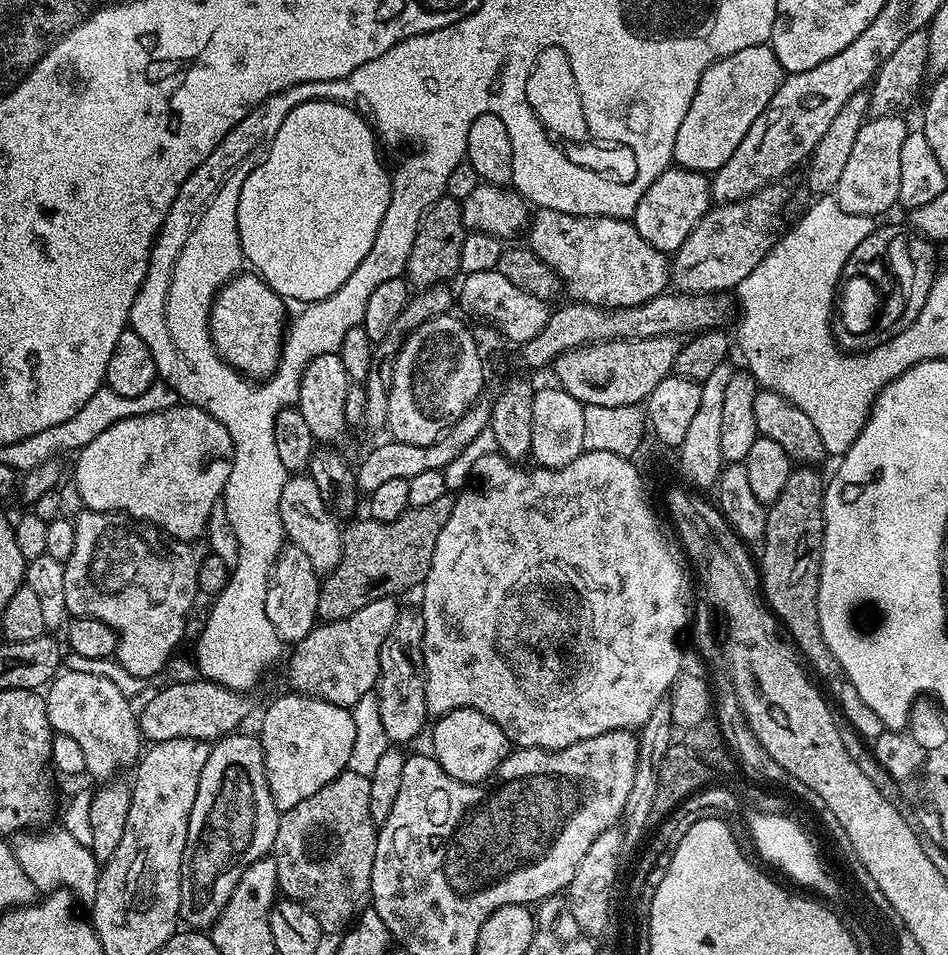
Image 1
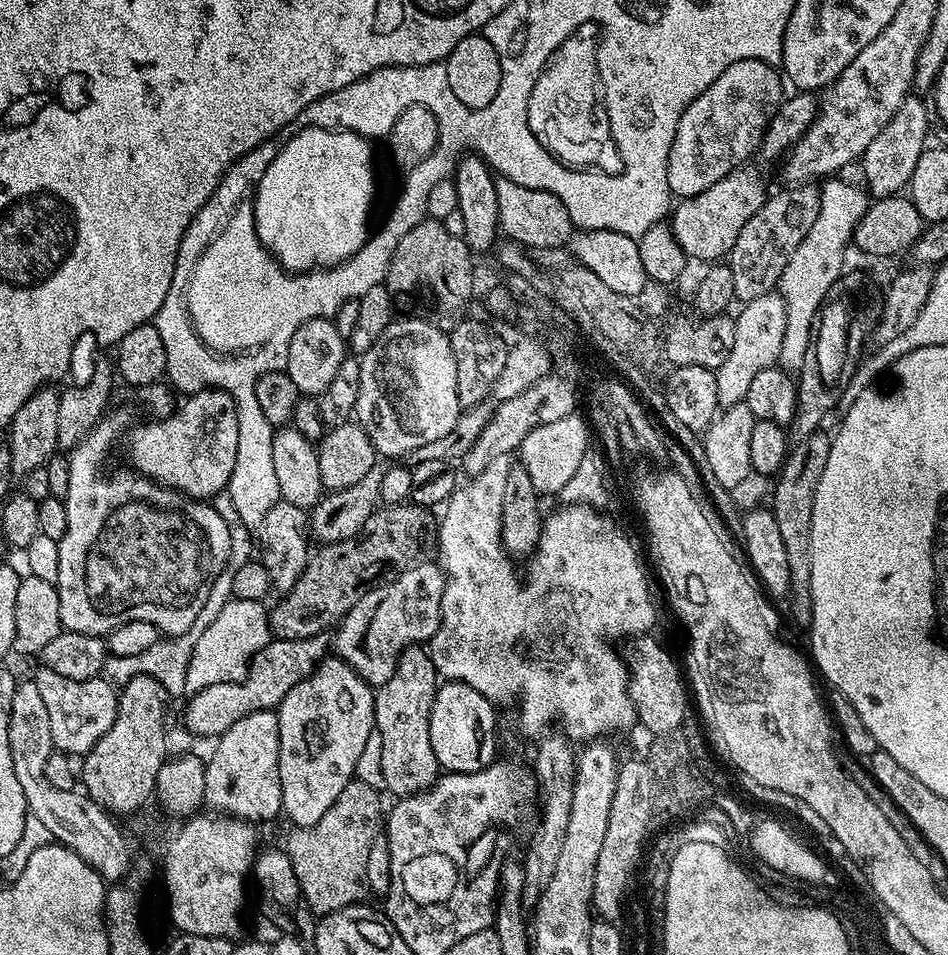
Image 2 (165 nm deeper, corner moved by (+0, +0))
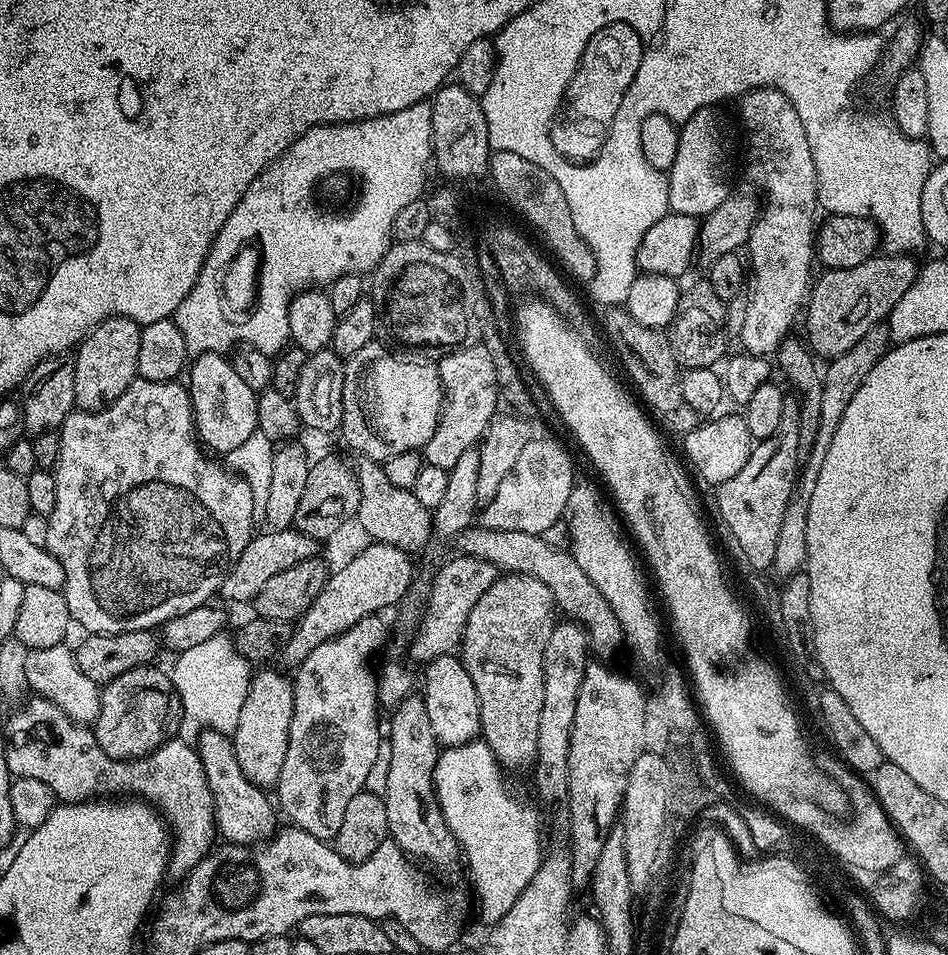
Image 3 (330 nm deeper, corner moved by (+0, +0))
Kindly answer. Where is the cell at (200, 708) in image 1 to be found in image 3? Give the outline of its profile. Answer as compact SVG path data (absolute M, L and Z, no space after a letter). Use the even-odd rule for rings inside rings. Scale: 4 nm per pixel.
M365 543L365 548L353 560L348 560L340 569L329 575L323 590L314 598L314 602L306 610L306 614L295 621L290 642L282 649L282 660L291 666L298 666L310 654L310 650L318 650L322 642L330 642L338 634L350 630L362 618L383 613L383 608L391 604L399 605L408 587L412 584L413 557L398 546Z

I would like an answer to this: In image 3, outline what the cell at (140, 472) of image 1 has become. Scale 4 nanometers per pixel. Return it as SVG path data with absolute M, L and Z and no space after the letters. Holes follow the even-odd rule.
M218 352L199 353L191 361L192 410L196 417L196 434L201 445L213 448L220 454L234 450L234 446L242 446L250 434L258 431L258 410L256 409L256 393L246 382L242 382L238 370L234 370L231 359Z

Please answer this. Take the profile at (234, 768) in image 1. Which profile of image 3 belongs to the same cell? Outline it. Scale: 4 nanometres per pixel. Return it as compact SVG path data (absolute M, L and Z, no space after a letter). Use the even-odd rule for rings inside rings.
M260 670L252 677L242 714L238 714L238 726L230 733L234 754L242 774L265 790L279 784L282 762L286 762L286 746L290 738L290 722L294 718L293 681L280 672Z

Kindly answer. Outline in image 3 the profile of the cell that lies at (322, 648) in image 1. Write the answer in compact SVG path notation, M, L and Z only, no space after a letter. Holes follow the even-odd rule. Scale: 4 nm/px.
M456 554L453 560L442 565L432 580L432 593L428 596L428 613L425 616L423 613L418 624L420 630L412 640L413 658L427 662L439 656L455 653L464 639L470 610L474 610L478 598L482 598L482 594L486 594L486 590L490 590L490 586L497 579L496 565L482 558Z

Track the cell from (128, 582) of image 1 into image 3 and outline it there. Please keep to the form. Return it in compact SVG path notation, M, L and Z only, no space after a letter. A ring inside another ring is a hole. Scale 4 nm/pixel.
M137 378L137 379L135 379L135 380L133 380L133 381L132 381L132 384L131 384L131 385L130 385L130 386L129 386L129 387L128 387L128 389L126 389L126 391L125 391L125 392L123 392L123 393L122 393L122 395L121 395L121 396L119 396L119 397L118 397L118 398L117 398L117 399L116 399L116 400L115 400L115 402L113 402L113 403L112 403L112 404L109 404L109 405L108 405L108 407L107 407L107 408L103 408L103 410L101 410L101 412L86 412L86 411L83 411L83 410L73 410L73 411L72 411L72 413L71 413L71 414L69 414L69 415L68 415L68 416L67 416L67 418L66 418L66 419L65 419L65 420L64 420L64 422L63 422L63 424L61 424L61 425L60 425L60 427L59 427L59 429L58 429L58 431L59 431L59 434L60 434L60 453L59 453L59 454L58 454L58 462L57 462L57 463L56 463L56 467L55 467L55 469L54 469L54 475L55 475L55 478L56 478L56 481L57 481L57 482L58 482L58 499L57 499L57 500L56 500L56 501L54 501L54 510L53 510L53 511L52 511L52 513L51 513L51 514L50 514L50 515L48 515L48 517L47 517L47 518L48 518L48 529L47 529L47 530L46 530L46 547L47 547L47 549L48 549L48 552L49 552L49 553L50 553L50 554L54 554L54 558L58 558L58 562L62 562L62 570L63 570L63 571L64 571L64 587L63 587L63 589L62 589L62 591L63 591L63 593L64 593L64 597L65 597L65 598L66 598L66 606L67 606L67 607L68 607L68 609L69 609L69 610L70 610L70 614L71 614L71 615L72 615L72 619L73 619L73 621L75 621L75 623L76 623L76 624L77 624L77 625L79 625L79 624L81 624L81 626L82 626L82 627L84 627L84 628L85 628L85 630L84 630L84 632L85 632L85 633L88 633L88 634L99 634L99 635L102 635L102 636L113 636L113 635L114 635L114 634L118 634L118 633L119 633L119 632L129 632L129 631L130 631L130 630L156 630L156 629L159 629L159 628L160 628L160 627L161 627L161 626L163 626L163 624L165 624L165 622L167 622L167 620L169 620L169 619L170 619L170 618L178 618L178 614L186 614L186 613L187 613L187 612L189 612L189 611L190 611L190 610L194 610L194 609L195 609L195 608L197 608L197 607L198 607L198 606L202 606L202 605L203 605L203 604L208 604L208 603L209 603L209 601L211 601L211 599L210 599L210 598L211 598L211 596L212 596L212 595L213 595L213 596L214 596L214 597L215 597L215 596L216 596L216 595L217 595L217 593L219 593L219 590L220 590L220 583L221 583L221 582L222 582L222 581L223 581L223 580L224 580L224 579L225 579L225 578L226 578L226 574L227 574L227 573L228 573L228 572L229 572L229 571L230 571L230 569L232 569L232 567L233 567L233 566L234 566L234 562L238 562L238 554L242 554L242 550L246 550L246 546L247 546L247 545L248 545L248 542L249 542L249 540L251 540L251 539L252 539L252 537L253 537L253 535L254 535L254 527L253 527L253 528L252 528L252 515L254 515L254 514L255 514L255 512L256 512L256 515L257 515L257 512L258 512L258 506L257 506L257 504L256 504L256 503L255 503L255 502L254 502L254 498L253 498L253 497L252 497L252 495L251 495L251 494L250 494L250 486L246 486L246 482L245 482L245 481L244 481L244 480L242 480L242 479L239 479L239 478L237 478L237 477L236 477L236 476L235 476L235 475L233 475L233 473L232 473L232 472L231 472L231 471L229 471L229 469L228 469L228 468L227 468L227 467L225 467L225 465L224 465L224 464L223 464L223 463L220 463L220 464L221 464L221 465L220 465L220 464L215 464L215 462L214 462L214 461L212 461L212 460L207 460L207 458L206 458L206 457L204 457L204 452L205 452L205 449L204 449L204 448L203 448L203 447L202 447L202 445L201 445L201 443L200 443L200 441L199 441L199 439L198 439L198 437L197 437L197 434L196 434L196 417L195 417L195 415L194 415L194 413L193 413L193 410L192 410L192 397L191 397L191 395L190 395L190 392L189 392L189 389L188 389L188 388L187 388L187 387L185 387L185 385L184 385L184 388L183 388L183 386L182 386L182 385L180 385L180 382L177 382L177 381L176 381L176 380L168 380L168 381L167 381L167 382L165 382L165 384L163 384L163 383L162 383L162 382L150 382L150 381L149 381L149 380L141 380L141 379L139 379L139 378Z

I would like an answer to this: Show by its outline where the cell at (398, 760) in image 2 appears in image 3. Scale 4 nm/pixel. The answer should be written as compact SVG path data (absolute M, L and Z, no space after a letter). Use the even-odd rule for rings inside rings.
M409 694L400 701L398 707L391 709L392 721L386 724L386 742L390 746L390 775L386 781L386 818L388 819L388 834L391 840L404 851L405 856L413 861L425 860L433 864L438 871L444 872L456 864L458 845L452 837L451 830L446 826L442 810L438 806L436 787L434 786L434 770L436 759L440 757L442 748L436 743L434 730L430 730L430 718L426 718L426 706L423 695Z

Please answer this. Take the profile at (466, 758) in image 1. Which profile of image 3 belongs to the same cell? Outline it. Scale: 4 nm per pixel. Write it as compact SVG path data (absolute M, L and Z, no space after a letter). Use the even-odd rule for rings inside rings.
M449 654L427 661L422 695L426 706L426 718L430 718L430 730L434 730L436 743L444 748L468 744L480 736L480 703L478 690L470 682L463 659Z

